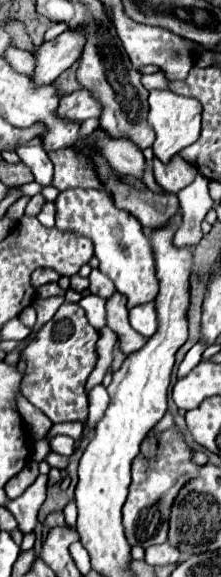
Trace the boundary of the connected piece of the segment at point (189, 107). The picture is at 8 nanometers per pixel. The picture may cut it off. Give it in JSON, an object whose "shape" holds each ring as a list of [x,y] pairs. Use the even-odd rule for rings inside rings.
{"shape":[[[151,90],[149,94],[149,116],[147,122],[155,130],[155,142],[153,152],[161,162],[169,162],[173,154],[177,154],[181,148],[193,144],[199,138],[201,130],[201,102],[189,96],[179,96],[171,90]]]}

